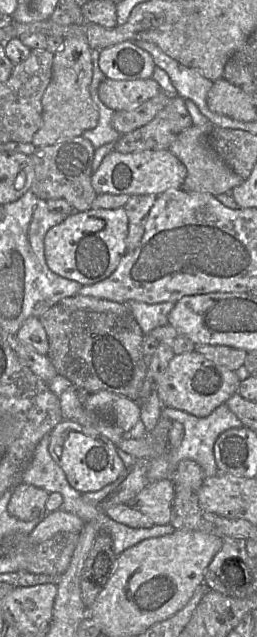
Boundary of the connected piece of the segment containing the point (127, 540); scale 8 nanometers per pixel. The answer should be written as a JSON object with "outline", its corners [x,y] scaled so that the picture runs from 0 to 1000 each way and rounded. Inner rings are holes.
{"outline":[[[389,802],[381,810],[346,810],[342,813],[300,805],[284,807],[315,813],[331,821],[377,818],[385,821],[385,835],[405,834],[428,840],[436,846],[436,862],[455,873],[482,863],[564,846],[642,841],[681,834],[665,823],[599,824],[584,829],[510,829],[486,823],[436,816],[401,802]]]}

